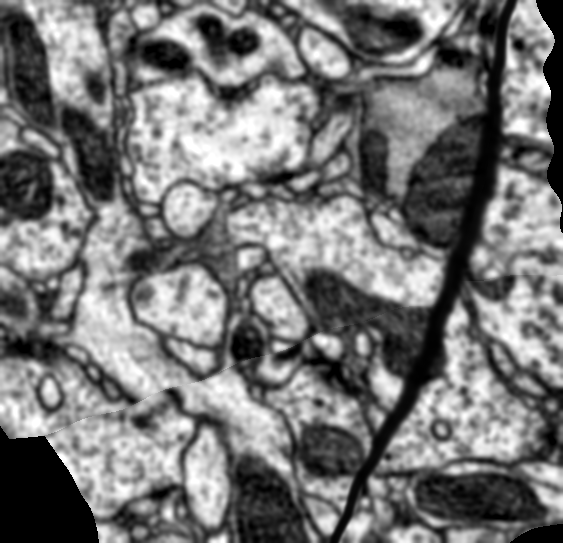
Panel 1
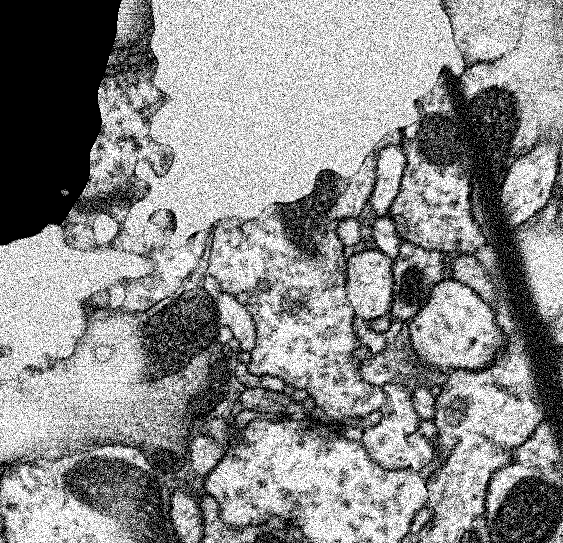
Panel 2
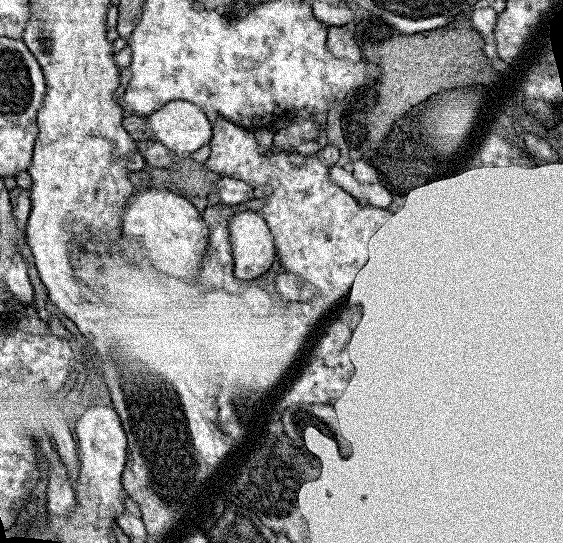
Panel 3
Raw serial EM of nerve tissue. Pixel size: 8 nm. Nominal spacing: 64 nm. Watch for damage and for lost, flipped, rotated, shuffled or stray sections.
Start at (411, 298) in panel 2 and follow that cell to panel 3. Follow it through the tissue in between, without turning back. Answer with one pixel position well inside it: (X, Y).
(218, 267)

